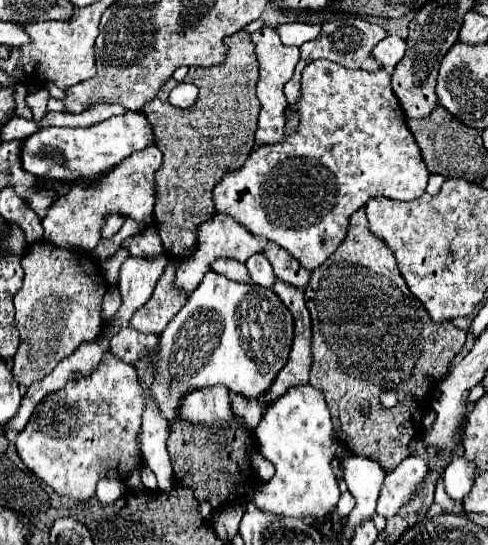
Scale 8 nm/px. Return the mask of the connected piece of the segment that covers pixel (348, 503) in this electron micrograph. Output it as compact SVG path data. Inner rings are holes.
M342 492L340 502L338 502L338 506L336 506L336 514L340 514L340 516L346 518L350 510L352 510L352 494L350 494L350 492Z

